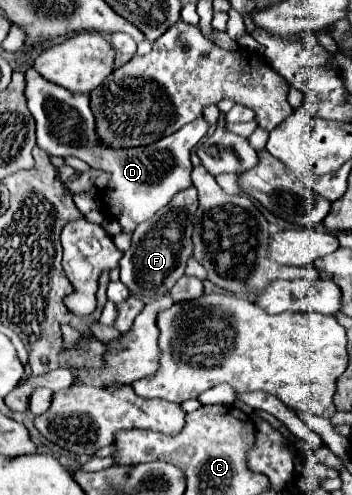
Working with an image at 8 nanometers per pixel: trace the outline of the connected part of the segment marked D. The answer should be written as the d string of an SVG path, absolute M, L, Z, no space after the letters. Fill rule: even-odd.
M28 68L26 72L28 86L28 110L36 120L36 138L38 146L46 150L50 156L76 156L90 164L94 170L104 170L110 178L100 194L102 208L108 216L116 218L122 226L122 232L134 232L134 228L152 218L162 206L166 206L174 194L192 186L192 162L190 150L200 142L200 138L208 132L208 124L204 118L190 122L180 128L176 134L162 138L148 146L136 148L108 148L100 142L96 134L94 114L88 106L86 94L68 94L68 90L60 90L60 86L52 86L52 82L44 82L36 70Z

